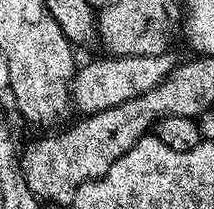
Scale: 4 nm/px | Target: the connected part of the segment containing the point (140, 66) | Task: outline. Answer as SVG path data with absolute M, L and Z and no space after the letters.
M161 53L159 55L135 55L135 56L103 56L101 60L95 60L85 65L82 70L74 73L73 83L70 85L70 95L75 108L79 108L82 115L99 113L111 106L121 105L139 94L146 93L147 90L154 89L169 76L175 67L175 60L172 55Z

